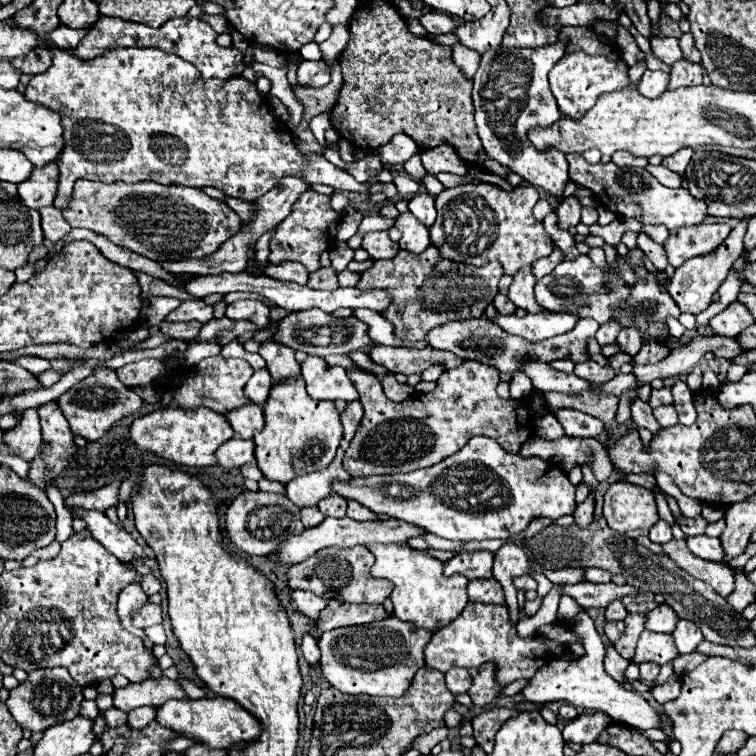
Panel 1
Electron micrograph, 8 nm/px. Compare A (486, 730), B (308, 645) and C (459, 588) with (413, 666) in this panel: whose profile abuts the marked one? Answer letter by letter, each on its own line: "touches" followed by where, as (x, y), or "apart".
A: apart
B: touches (320, 652)
C: touches (413, 623)

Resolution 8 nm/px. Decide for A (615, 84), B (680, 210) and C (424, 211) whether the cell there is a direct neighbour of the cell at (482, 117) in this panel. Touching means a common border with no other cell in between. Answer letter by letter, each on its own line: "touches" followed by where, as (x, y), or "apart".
A: touches (549, 84)
B: touches (567, 167)
C: apart

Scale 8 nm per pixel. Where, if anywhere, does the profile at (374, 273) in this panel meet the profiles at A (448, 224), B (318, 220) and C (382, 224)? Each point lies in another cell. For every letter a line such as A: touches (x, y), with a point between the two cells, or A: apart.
A: touches (465, 262)
B: apart
C: apart

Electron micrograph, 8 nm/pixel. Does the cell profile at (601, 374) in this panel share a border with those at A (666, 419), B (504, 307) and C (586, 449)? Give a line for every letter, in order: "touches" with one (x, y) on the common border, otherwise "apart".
A: apart
B: apart
C: apart

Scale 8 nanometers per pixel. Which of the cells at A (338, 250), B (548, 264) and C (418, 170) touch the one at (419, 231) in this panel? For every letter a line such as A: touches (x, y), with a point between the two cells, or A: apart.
A: apart
B: apart
C: apart

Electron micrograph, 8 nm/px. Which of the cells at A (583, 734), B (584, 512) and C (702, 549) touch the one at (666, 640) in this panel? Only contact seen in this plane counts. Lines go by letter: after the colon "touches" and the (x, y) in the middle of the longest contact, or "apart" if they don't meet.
A: apart
B: apart
C: apart

